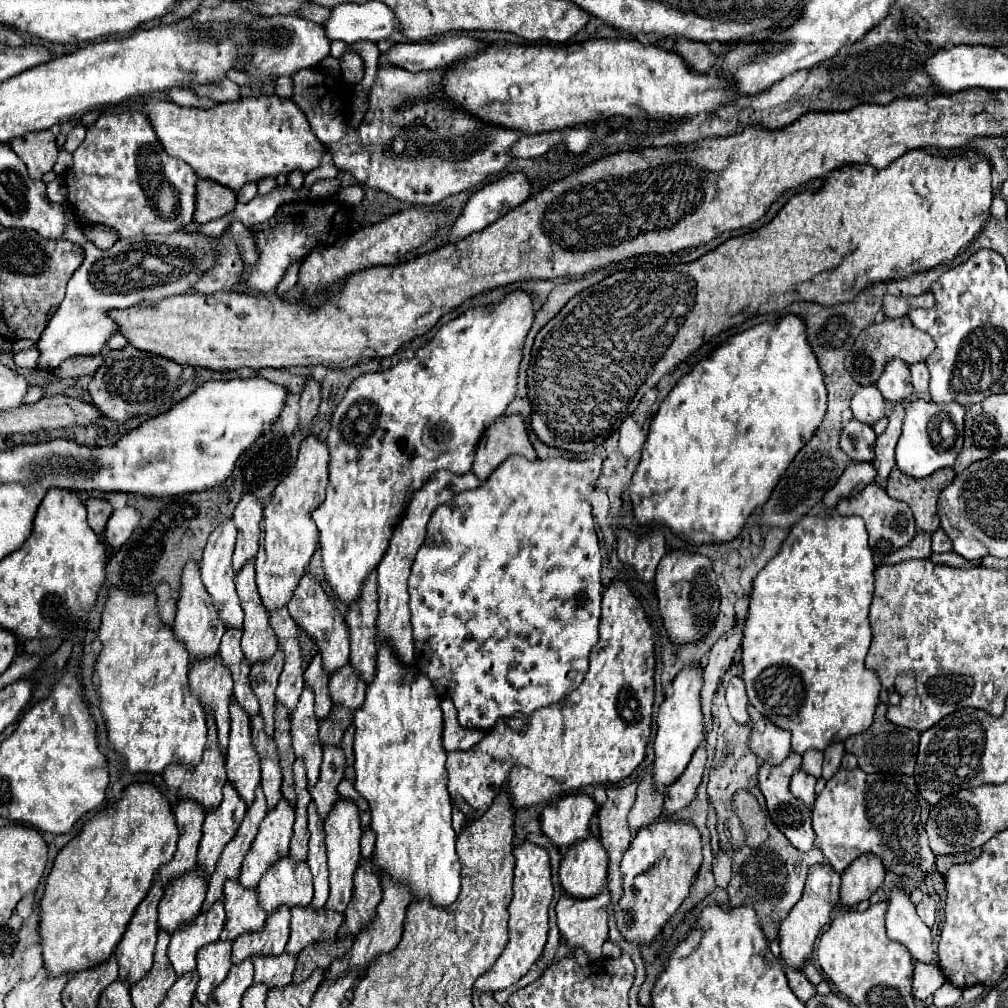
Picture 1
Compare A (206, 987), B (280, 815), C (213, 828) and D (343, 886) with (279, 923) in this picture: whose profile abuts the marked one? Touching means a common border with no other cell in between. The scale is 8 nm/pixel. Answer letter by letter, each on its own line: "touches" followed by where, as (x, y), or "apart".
A: touches (230, 954)
B: apart
C: apart
D: apart

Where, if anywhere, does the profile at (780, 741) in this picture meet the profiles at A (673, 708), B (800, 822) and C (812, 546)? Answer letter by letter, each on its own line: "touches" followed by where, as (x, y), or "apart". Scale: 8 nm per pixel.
A: apart
B: touches (779, 763)
C: touches (773, 723)

